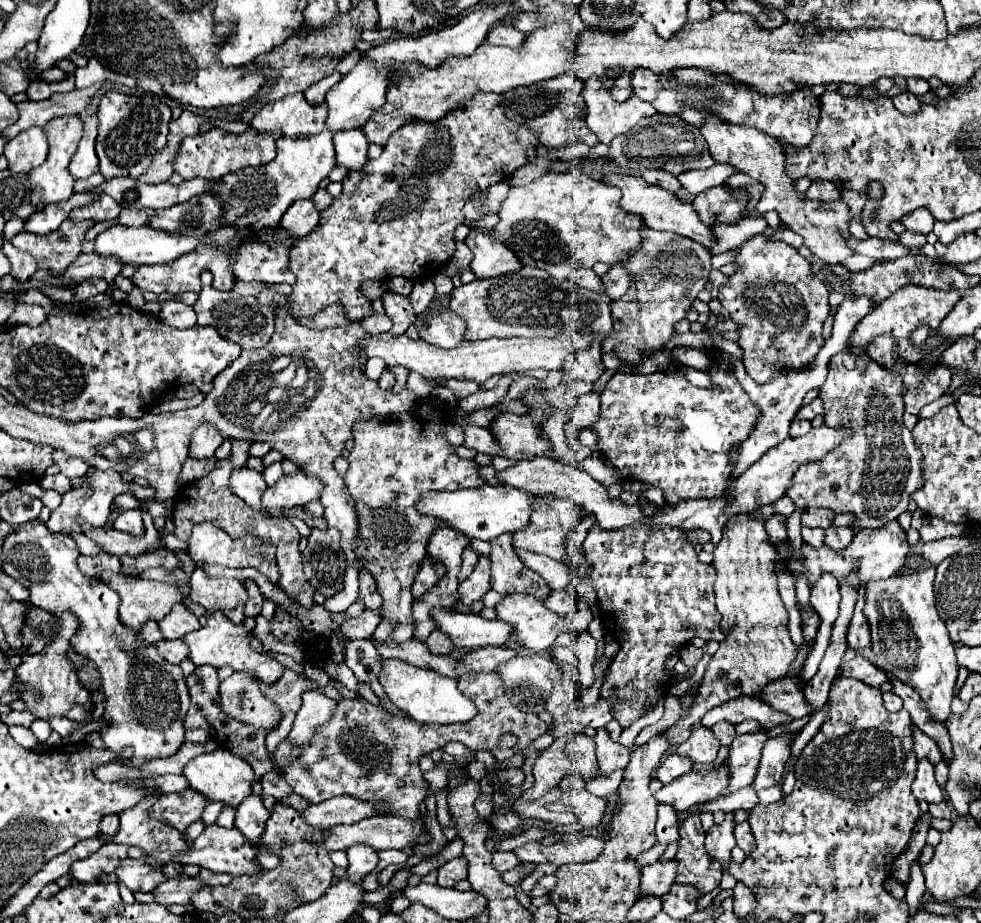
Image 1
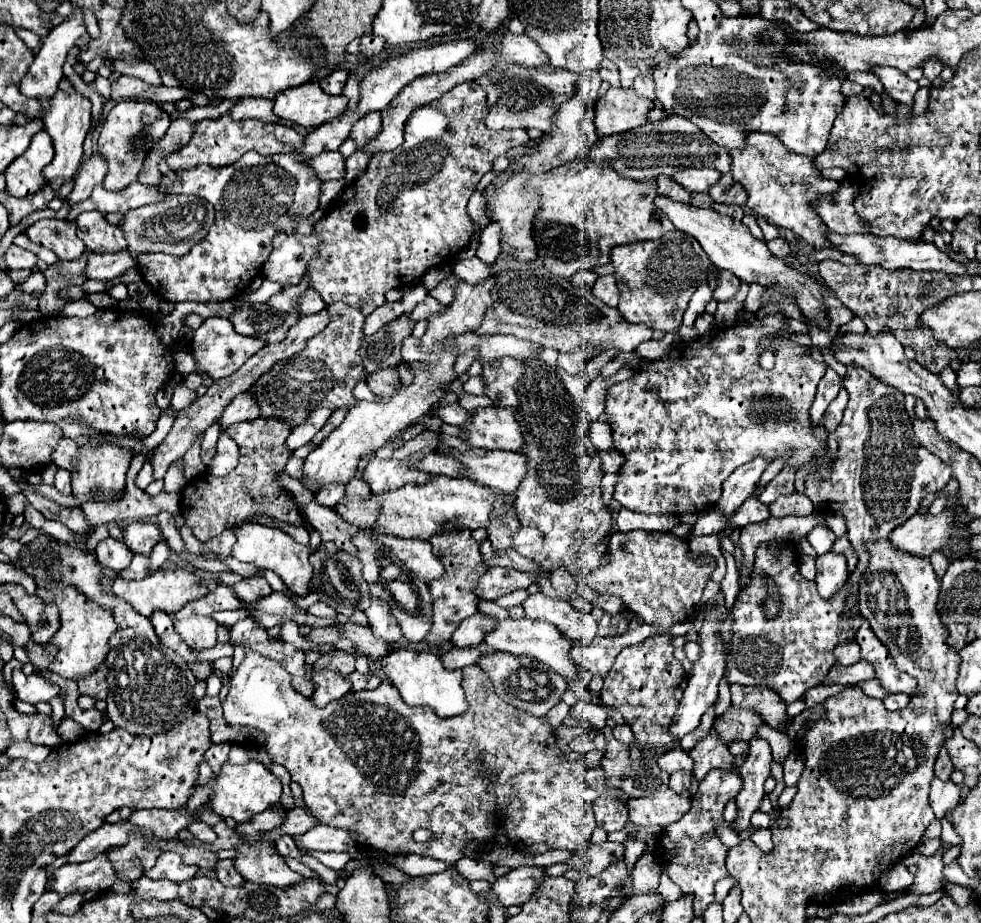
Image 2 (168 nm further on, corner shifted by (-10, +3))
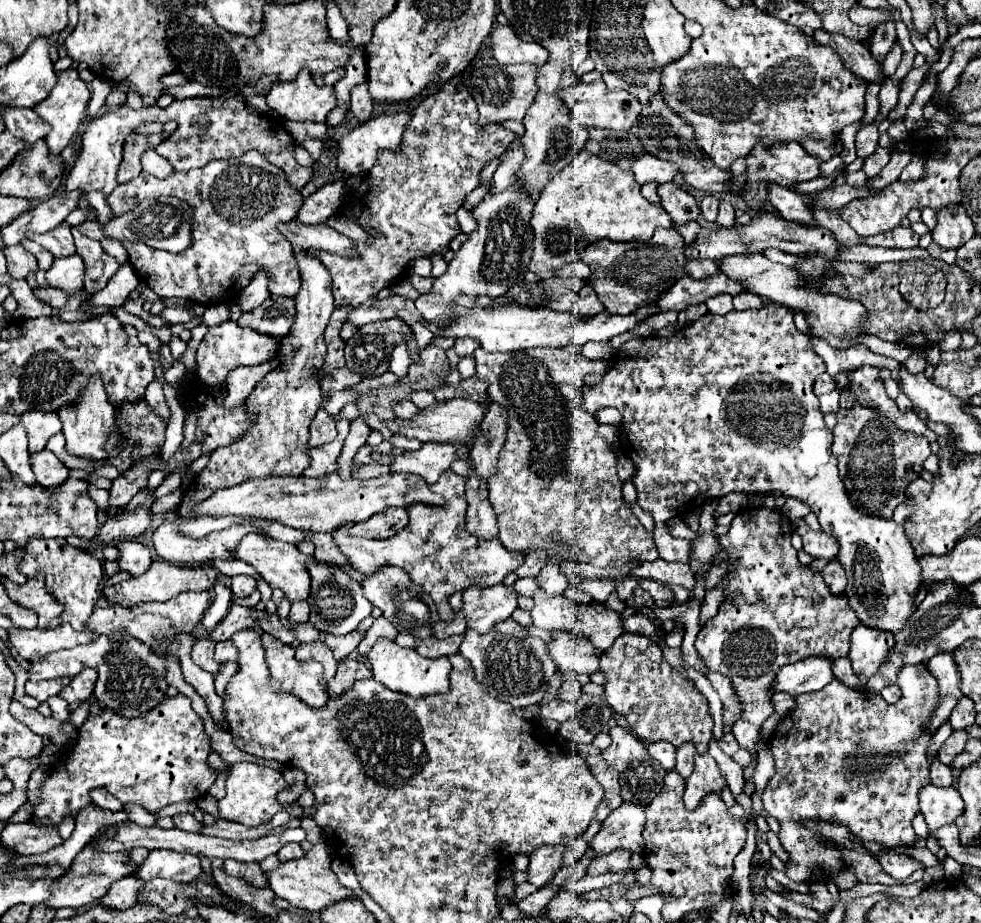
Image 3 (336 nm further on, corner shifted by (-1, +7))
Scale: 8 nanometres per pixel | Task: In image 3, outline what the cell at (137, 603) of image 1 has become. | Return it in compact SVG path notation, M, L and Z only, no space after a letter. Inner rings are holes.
M155 560L149 570L137 578L129 578L125 582L119 582L119 584L113 584L113 586L105 586L103 588L103 594L107 596L109 602L117 602L121 606L135 606L135 604L143 604L145 600L149 602L165 602L173 596L177 596L179 592L203 592L203 590L209 590L217 580L217 572L211 568L211 566L195 566L195 568L189 568L189 566L179 566L179 564L171 564L167 560Z

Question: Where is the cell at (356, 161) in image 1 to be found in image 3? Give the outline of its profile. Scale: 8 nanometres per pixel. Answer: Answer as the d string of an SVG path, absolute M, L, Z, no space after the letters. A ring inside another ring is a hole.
M367 84L355 86L351 90L351 100L349 100L349 110L353 114L353 118L357 118L361 124L367 122L373 114L373 100L367 92Z

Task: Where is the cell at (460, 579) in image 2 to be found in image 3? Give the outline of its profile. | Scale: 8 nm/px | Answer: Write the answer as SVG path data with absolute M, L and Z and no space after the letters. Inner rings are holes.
M449 472L447 476L441 476L431 488L435 488L435 492L443 492L443 496L447 496L447 508L423 508L423 504L415 504L415 508L409 508L409 526L399 532L399 536L393 536L389 540L367 540L367 538L355 538L349 534L349 528L337 528L337 532L333 532L333 540L339 546L339 550L343 552L343 556L349 560L353 570L359 570L363 574L371 574L375 568L381 568L385 564L393 564L393 566L401 566L403 570L409 572L411 580L415 584L421 584L423 590L431 596L431 600L437 606L437 614L441 620L449 620L449 596L455 592L463 592L469 586L495 586L501 584L501 580L509 574L515 572L515 568L523 562L523 556L515 554L515 552L507 552L503 548L503 544L499 544L499 540L481 540L473 534L469 534L465 530L465 480L461 476L457 476L455 472ZM451 556L459 556L457 562L451 562Z

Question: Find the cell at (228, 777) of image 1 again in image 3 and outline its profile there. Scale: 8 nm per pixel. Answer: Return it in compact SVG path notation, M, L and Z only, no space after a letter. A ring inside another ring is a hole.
M247 762L231 764L229 776L227 776L227 794L223 800L219 800L219 818L239 822L245 826L255 826L255 824L261 824L263 820L271 820L271 816L279 810L289 810L289 812L293 812L293 816L301 816L299 806L295 806L295 804L279 806L277 804L275 796L285 786L287 786L287 782L283 780L279 770L265 768L259 764L247 764Z

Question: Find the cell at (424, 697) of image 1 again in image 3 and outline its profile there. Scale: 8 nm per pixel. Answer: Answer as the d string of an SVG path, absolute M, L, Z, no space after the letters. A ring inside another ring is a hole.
M379 640L371 652L367 654L373 678L381 684L385 684L391 690L409 694L413 698L421 696L431 696L431 694L447 694L449 692L449 672L451 672L451 662L449 658L441 656L435 660L423 658L417 654L417 650L411 648L401 648L391 640Z

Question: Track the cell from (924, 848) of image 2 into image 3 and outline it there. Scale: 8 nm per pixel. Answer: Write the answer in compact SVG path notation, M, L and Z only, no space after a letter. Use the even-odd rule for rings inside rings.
M925 786L919 792L919 804L929 830L939 830L941 826L951 824L959 816L959 812L963 812L963 800L953 786Z

